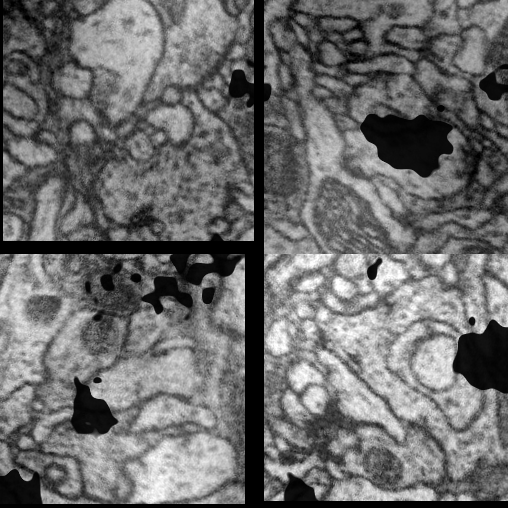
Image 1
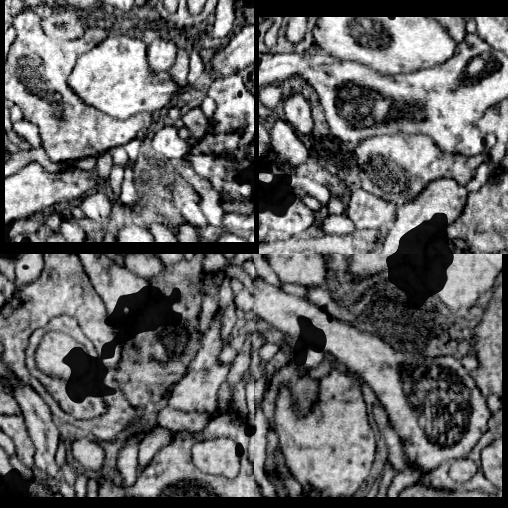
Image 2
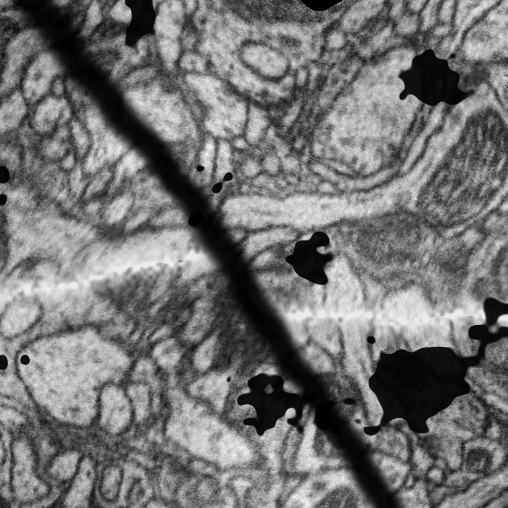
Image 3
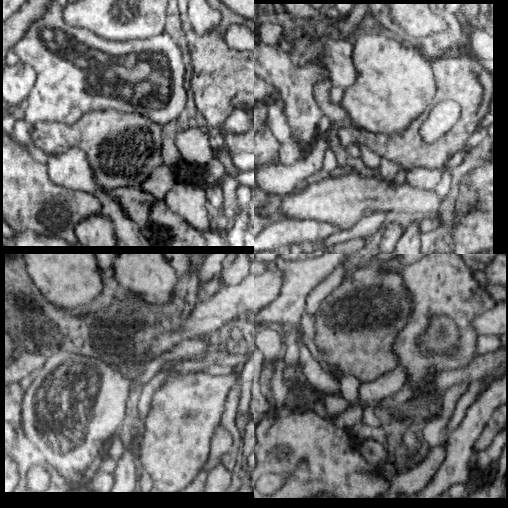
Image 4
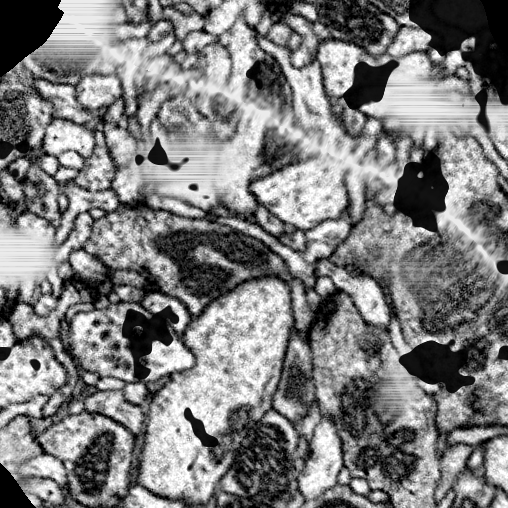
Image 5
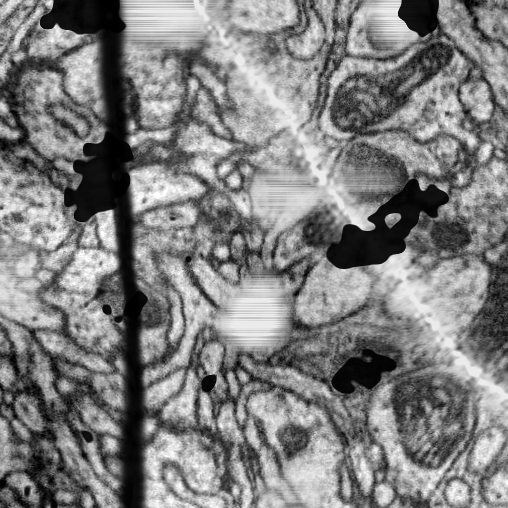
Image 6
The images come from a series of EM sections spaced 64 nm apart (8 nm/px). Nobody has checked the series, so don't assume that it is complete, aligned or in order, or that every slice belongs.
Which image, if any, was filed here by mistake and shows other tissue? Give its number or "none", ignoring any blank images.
5

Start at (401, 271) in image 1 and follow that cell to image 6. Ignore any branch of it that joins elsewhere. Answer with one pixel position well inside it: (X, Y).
(26, 264)

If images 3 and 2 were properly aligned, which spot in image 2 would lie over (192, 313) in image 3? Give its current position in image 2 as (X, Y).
(183, 136)

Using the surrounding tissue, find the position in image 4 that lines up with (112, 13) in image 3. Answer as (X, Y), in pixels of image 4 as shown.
(422, 444)

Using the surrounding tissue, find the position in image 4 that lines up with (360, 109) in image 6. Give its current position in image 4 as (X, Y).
(144, 89)

